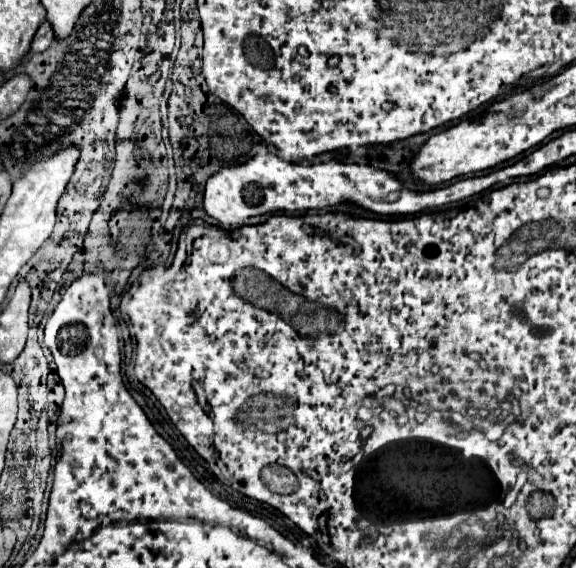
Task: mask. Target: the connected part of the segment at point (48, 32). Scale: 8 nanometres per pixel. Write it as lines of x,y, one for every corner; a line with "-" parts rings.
44,20
44,24
38,28
38,32
32,40
32,52
44,52
52,42
54,42
54,30
52,30
50,22

